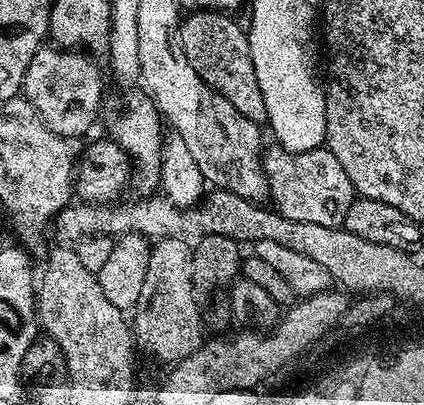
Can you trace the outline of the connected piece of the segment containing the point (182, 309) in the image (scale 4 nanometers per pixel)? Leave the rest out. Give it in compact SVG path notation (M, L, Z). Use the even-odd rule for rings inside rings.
M169 236L157 239L150 248L146 282L142 282L142 294L134 309L136 317L133 315L130 320L135 347L141 353L149 352L167 362L184 360L197 352L205 343L206 335L202 308L196 305L196 300L197 286L192 281L192 244Z

